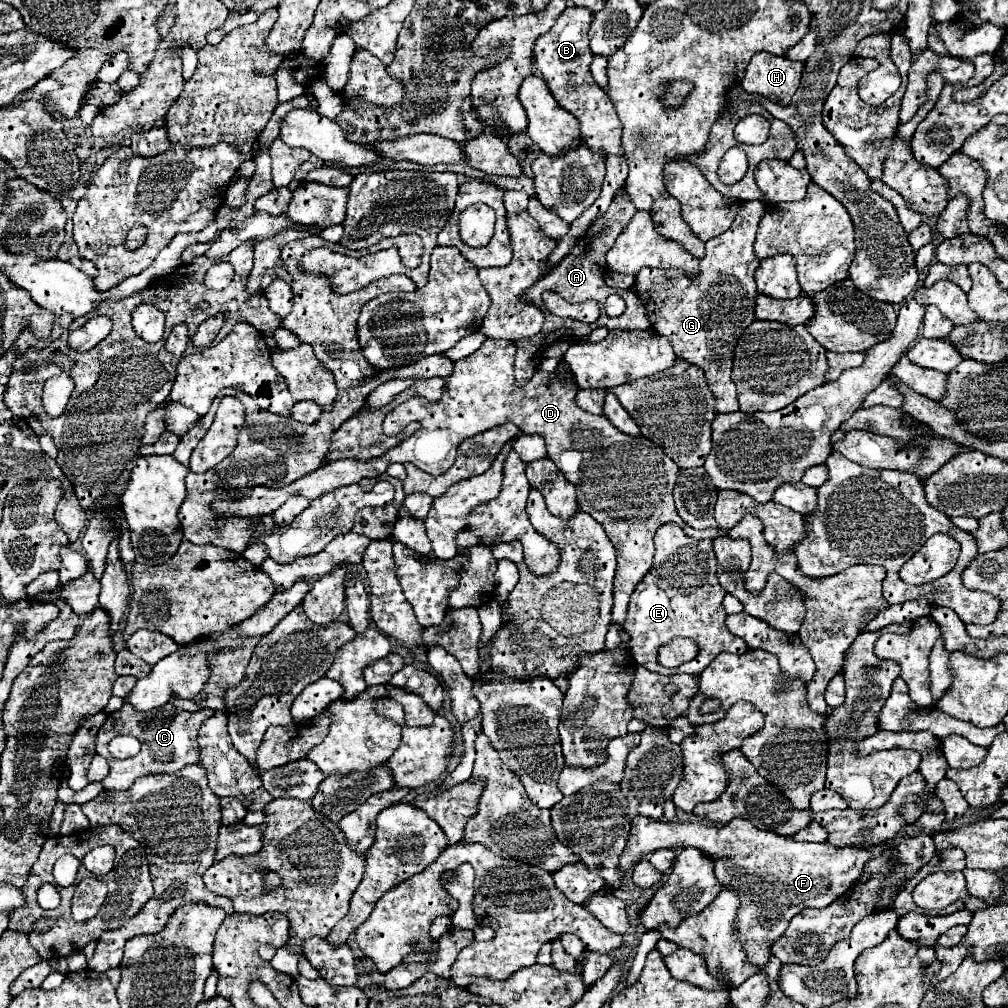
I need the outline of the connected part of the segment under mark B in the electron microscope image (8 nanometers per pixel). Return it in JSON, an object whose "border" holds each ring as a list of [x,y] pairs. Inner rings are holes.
{"border":[[[569,6],[557,18],[555,26],[537,38],[533,48],[533,60],[541,76],[545,78],[553,98],[561,108],[573,114],[581,124],[581,134],[585,144],[591,148],[603,148],[607,154],[621,154],[621,122],[615,112],[613,102],[607,98],[601,88],[597,88],[589,66],[593,60],[593,52],[589,48],[589,26],[591,26],[591,12],[585,8]]]}

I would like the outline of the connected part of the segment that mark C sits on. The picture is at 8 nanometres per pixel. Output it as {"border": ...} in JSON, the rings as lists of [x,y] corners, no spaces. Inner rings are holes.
{"border":[[[167,702],[165,706],[153,710],[153,712],[137,712],[133,708],[129,708],[129,704],[123,704],[121,710],[113,712],[107,716],[105,724],[99,728],[97,738],[95,738],[95,752],[101,754],[109,766],[111,772],[109,776],[103,780],[103,786],[107,790],[129,790],[131,784],[147,774],[161,774],[161,772],[177,772],[189,764],[197,764],[199,762],[199,744],[197,744],[197,734],[201,724],[213,716],[213,710],[199,710],[199,712],[185,712],[175,708],[171,702]],[[119,734],[129,734],[135,736],[143,748],[139,756],[127,758],[127,760],[117,760],[109,754],[107,744],[119,736]]]}

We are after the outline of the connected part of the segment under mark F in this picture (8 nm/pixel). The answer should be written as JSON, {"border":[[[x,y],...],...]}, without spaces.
{"border":[[[633,818],[627,848],[621,856],[621,874],[637,864],[645,854],[659,848],[693,846],[703,850],[713,866],[715,876],[723,888],[739,896],[739,910],[733,924],[733,936],[739,938],[747,960],[765,968],[771,958],[771,946],[783,936],[789,920],[803,908],[825,908],[841,894],[845,894],[865,860],[879,856],[885,846],[871,850],[863,848],[833,848],[831,844],[795,842],[793,838],[779,836],[771,830],[759,830],[745,818],[733,818],[727,824],[709,822],[661,822],[649,818]]]}

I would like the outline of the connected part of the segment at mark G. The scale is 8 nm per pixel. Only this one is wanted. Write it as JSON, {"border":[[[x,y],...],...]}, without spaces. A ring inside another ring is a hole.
{"border":[[[745,202],[731,228],[705,242],[705,256],[699,260],[699,274],[689,278],[675,268],[641,268],[637,274],[637,296],[643,300],[651,326],[669,340],[677,358],[697,364],[717,398],[717,412],[737,412],[737,392],[731,380],[731,362],[737,336],[755,320],[757,288],[753,272],[759,258],[753,254],[755,232],[765,204]]]}

